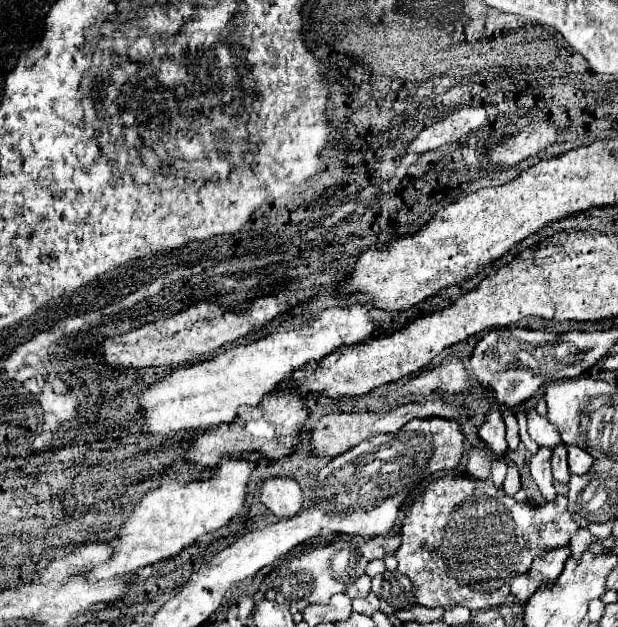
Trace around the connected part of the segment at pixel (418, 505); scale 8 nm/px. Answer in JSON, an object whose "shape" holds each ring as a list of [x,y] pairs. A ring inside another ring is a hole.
{"shape":[[[445,475],[433,479],[405,505],[401,527],[403,541],[393,555],[397,559],[397,571],[411,579],[415,601],[419,605],[443,609],[463,605],[471,611],[481,611],[503,605],[509,597],[511,579],[527,573],[531,561],[539,557],[539,551],[569,543],[577,529],[579,525],[571,519],[571,513],[567,511],[567,499],[563,495],[557,495],[557,499],[547,505],[533,507],[529,503],[517,503],[491,479],[483,481],[471,475]]]}

